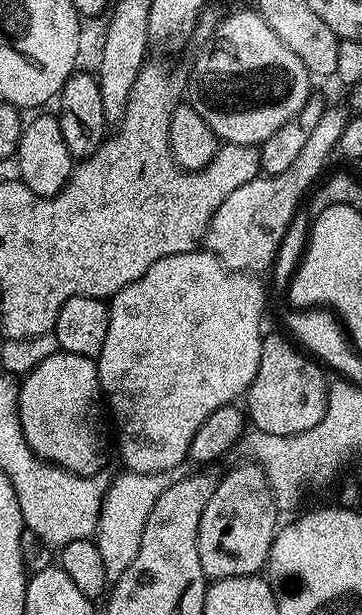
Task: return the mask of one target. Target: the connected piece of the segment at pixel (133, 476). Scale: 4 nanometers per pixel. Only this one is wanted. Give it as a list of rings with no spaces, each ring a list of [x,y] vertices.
[[[182,468],[166,469],[160,473],[132,473],[123,471],[120,477],[110,478],[107,494],[101,503],[99,526],[95,528],[93,538],[101,551],[101,560],[105,562],[108,578],[119,577],[133,563],[137,555],[137,547],[141,539],[141,531],[145,531],[145,519],[149,519],[149,511],[153,511],[153,503],[177,479],[185,475]]]

